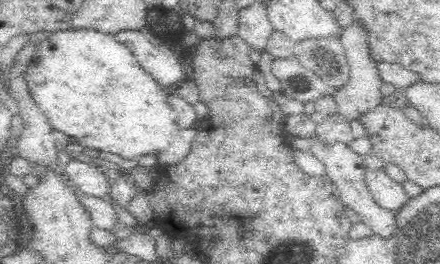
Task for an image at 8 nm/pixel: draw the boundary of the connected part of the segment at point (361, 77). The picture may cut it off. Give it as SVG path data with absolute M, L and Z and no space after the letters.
M355 19L349 27L345 27L345 33L341 35L341 43L345 47L344 53L350 67L349 83L338 89L334 95L337 111L349 121L359 121L365 129L361 137L357 137L351 143L348 143L348 146L362 158L367 157L369 153L373 154L370 133L366 131L366 125L364 125L365 116L384 103L385 93L388 89L379 73L378 61L371 56L369 35L371 35L371 31L362 22L362 19L359 19L359 21Z

